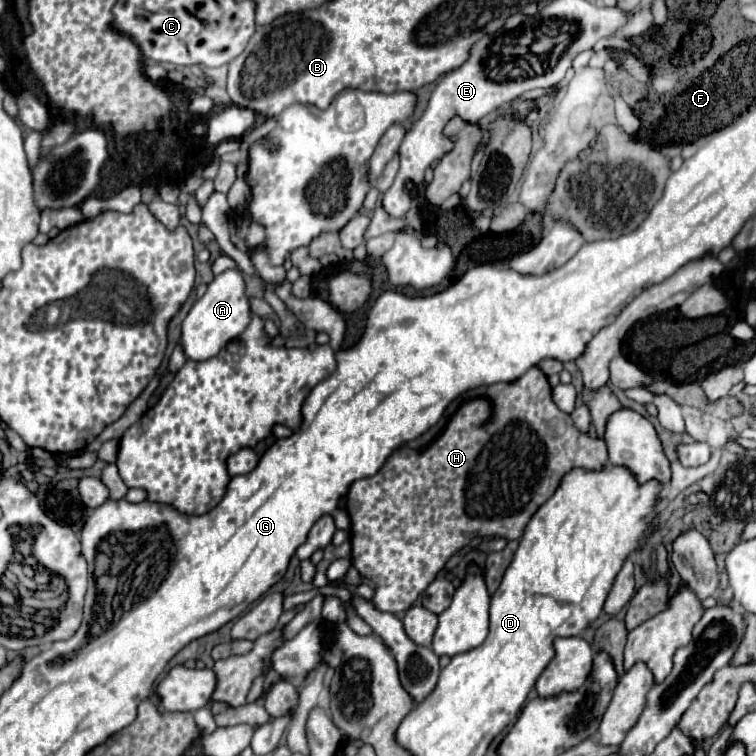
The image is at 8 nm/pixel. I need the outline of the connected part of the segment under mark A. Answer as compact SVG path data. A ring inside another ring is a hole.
M227 269L209 283L205 295L195 301L181 327L183 351L189 359L205 361L209 357L215 357L233 337L241 335L247 329L251 321L251 305L245 291L245 279L237 269Z

